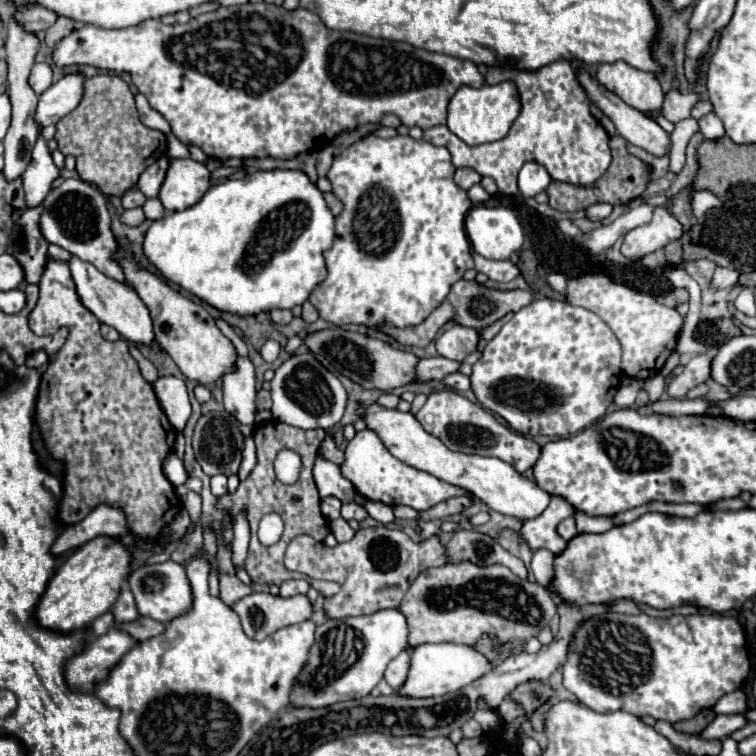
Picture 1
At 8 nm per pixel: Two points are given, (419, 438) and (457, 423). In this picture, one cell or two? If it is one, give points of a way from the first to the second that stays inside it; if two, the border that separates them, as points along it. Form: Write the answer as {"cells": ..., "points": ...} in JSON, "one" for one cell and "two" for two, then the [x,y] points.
{"cells":"two","points":[[415,415],[422,428],[428,434],[436,436],[452,452],[496,457],[507,462],[510,466],[514,467],[516,472],[520,473]]}

